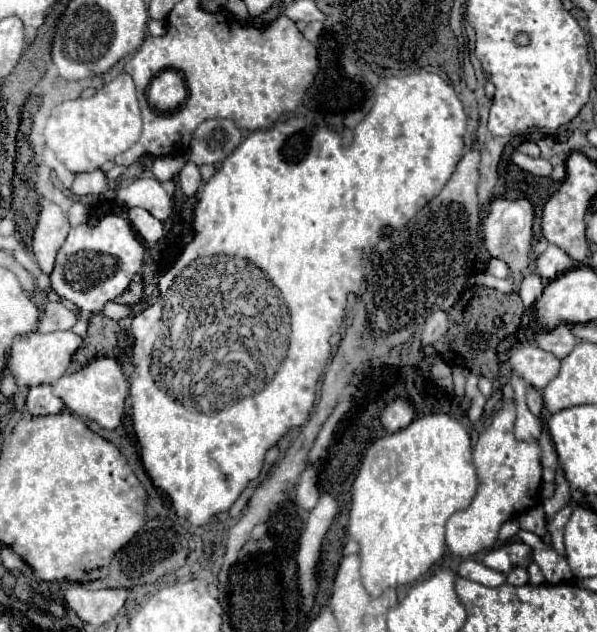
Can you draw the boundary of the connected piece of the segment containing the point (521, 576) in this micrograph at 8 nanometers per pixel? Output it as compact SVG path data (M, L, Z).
M514 568L514 570L508 574L508 582L514 584L514 586L528 584L528 570L526 570L526 568Z

